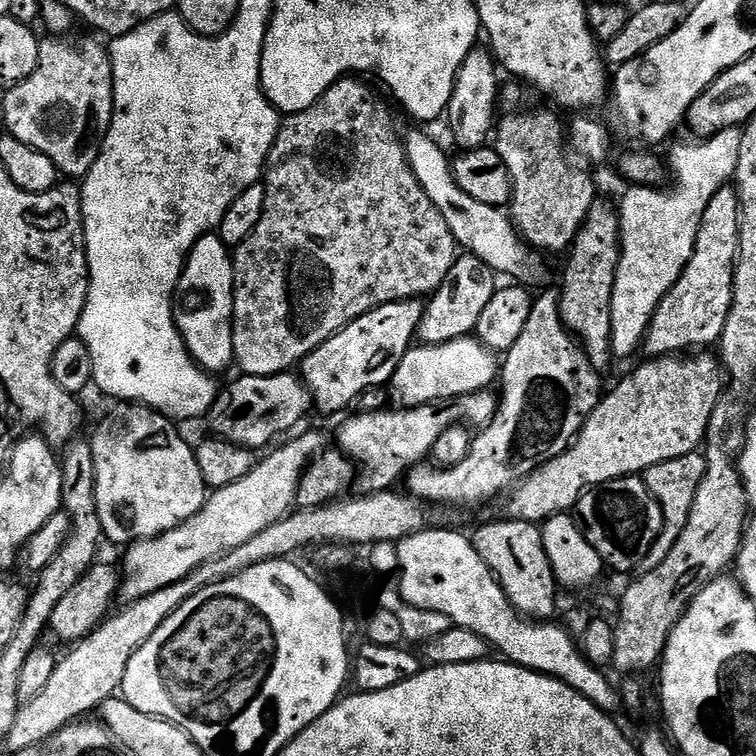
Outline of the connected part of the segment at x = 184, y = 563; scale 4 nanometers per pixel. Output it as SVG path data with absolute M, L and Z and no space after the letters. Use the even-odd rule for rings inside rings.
M304 432L295 436L291 437L293 440L289 444L273 447L267 453L269 456L256 463L246 478L238 478L238 482L230 486L215 489L194 518L153 540L138 540L131 545L125 551L128 553L124 556L119 595L124 595L128 602L141 600L154 594L154 590L182 582L182 578L189 576L198 566L242 546L242 542L250 542L254 534L262 534L266 526L274 526L274 522L289 515L296 503L296 491L304 469L326 448L320 432Z

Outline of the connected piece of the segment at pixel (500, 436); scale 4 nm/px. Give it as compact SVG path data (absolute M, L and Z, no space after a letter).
M544 292L532 301L530 319L522 330L518 342L503 357L502 384L504 396L499 397L492 421L475 433L470 450L462 462L453 468L438 468L431 462L421 462L406 473L406 489L409 497L428 504L449 504L452 508L476 508L495 496L503 497L526 479L535 468L558 458L572 445L582 430L588 416L597 408L602 399L600 392L601 373L593 368L583 347L560 317L560 293Z

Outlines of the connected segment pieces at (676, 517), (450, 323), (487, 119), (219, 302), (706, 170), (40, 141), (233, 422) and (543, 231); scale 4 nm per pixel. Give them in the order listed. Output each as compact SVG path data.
M699 451L686 454L682 458L670 458L670 462L658 462L658 466L650 466L643 472L644 485L647 486L648 493L658 502L664 525L658 538L654 538L654 546L650 546L646 558L638 562L637 573L650 574L650 570L655 570L666 559L666 554L674 550L674 542L678 542L678 534L686 530L686 522L690 518L690 506L694 506L694 494L698 494L702 474L706 474L706 461Z
M471 254L457 255L451 266L448 267L446 278L436 287L435 292L427 301L424 316L420 320L419 343L445 344L451 340L461 340L463 336L472 336L478 326L478 318L482 318L482 309L490 302L490 298L494 298L497 287L497 273L493 272L490 266L486 266L486 262L482 262L478 257Z
M477 46L470 54L466 54L466 62L462 62L456 75L446 113L452 140L464 152L473 152L476 148L485 147L494 132L492 119L496 116L496 108L498 109L498 84L496 88L498 64L491 51L483 47Z
M209 234L196 243L180 275L176 295L172 298L172 316L180 331L184 345L193 360L209 374L224 372L233 367L234 338L232 337L232 311L234 310L233 253L220 241L219 235Z
M728 128L724 132L719 132L717 136L709 136L701 139L700 144L680 144L672 152L672 164L670 160L670 180L676 183L676 188L672 188L669 192L664 192L660 188L637 188L629 187L628 193L621 200L618 200L620 209L620 261L616 267L616 277L614 278L614 294L612 295L612 351L617 357L628 356L635 348L641 347L644 339L644 333L648 330L648 323L652 321L652 316L656 312L656 307L662 302L662 298L667 294L673 286L678 282L678 278L682 274L682 270L690 262L690 254L694 254L694 242L698 238L698 226L702 222L702 214L706 210L706 206L710 202L710 198L714 198L714 194L718 194L718 190L725 187L735 177L736 167L738 166L738 146L740 145L740 128Z
M47 38L40 41L38 66L26 82L7 89L4 96L4 124L7 135L34 146L54 162L57 173L68 178L83 178L94 166L102 142L112 121L112 57L109 49L96 40L80 40L77 44L63 44L63 39Z
M291 371L279 372L276 376L246 376L232 384L228 392L228 401L224 412L215 413L216 421L212 428L217 437L228 440L231 444L240 444L253 450L267 449L275 436L283 432L291 433L296 423L310 412L310 393L304 386L303 379Z
M527 112L520 114L525 116L517 118L516 132L495 133L494 147L502 162L508 167L509 176L512 177L512 194L514 205L516 204L514 223L517 232L524 237L524 242L529 248L541 254L549 254L548 252L564 254L572 247L576 231L584 225L584 219L590 214L590 206L598 199L596 184L592 181L590 173L575 168L568 161L566 124L552 112Z

